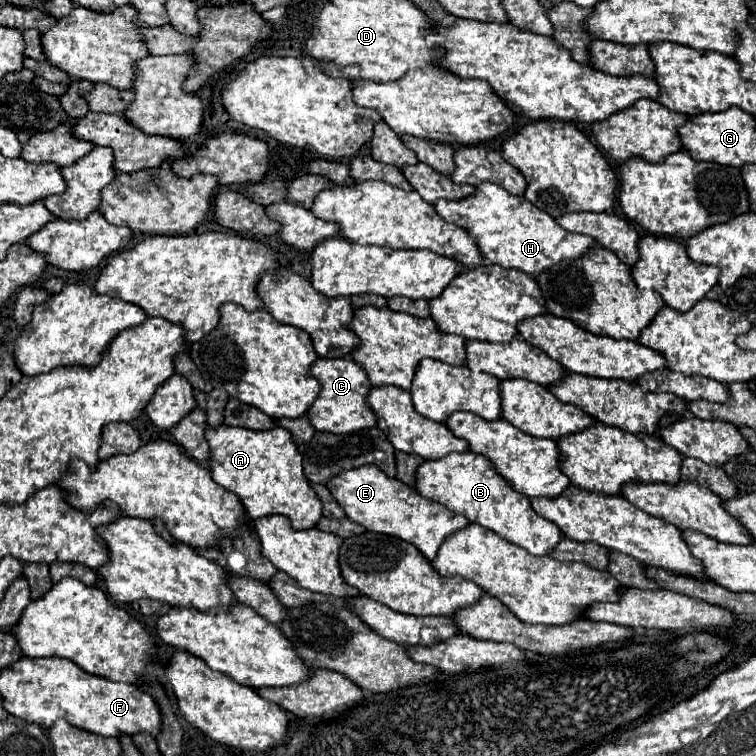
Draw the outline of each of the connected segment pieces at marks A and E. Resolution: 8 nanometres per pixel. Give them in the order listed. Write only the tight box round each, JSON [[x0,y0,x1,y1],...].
[[205,424,323,530],[327,464,469,560]]

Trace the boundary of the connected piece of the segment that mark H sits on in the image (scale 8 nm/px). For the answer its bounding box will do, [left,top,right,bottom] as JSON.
[435,182,595,276]

